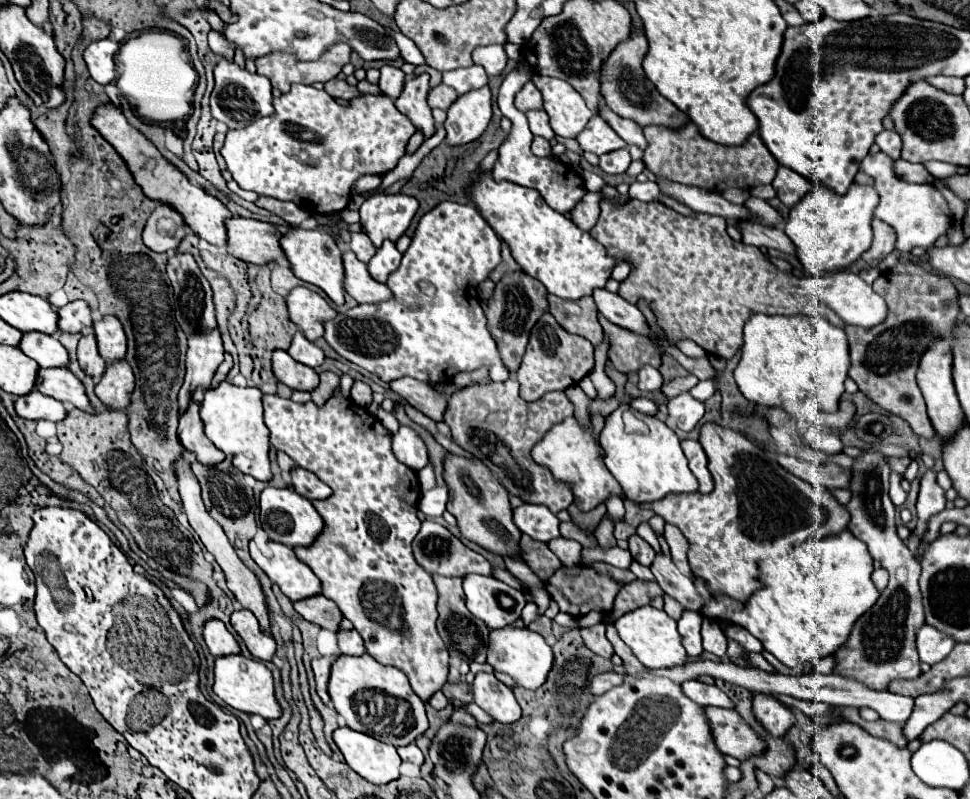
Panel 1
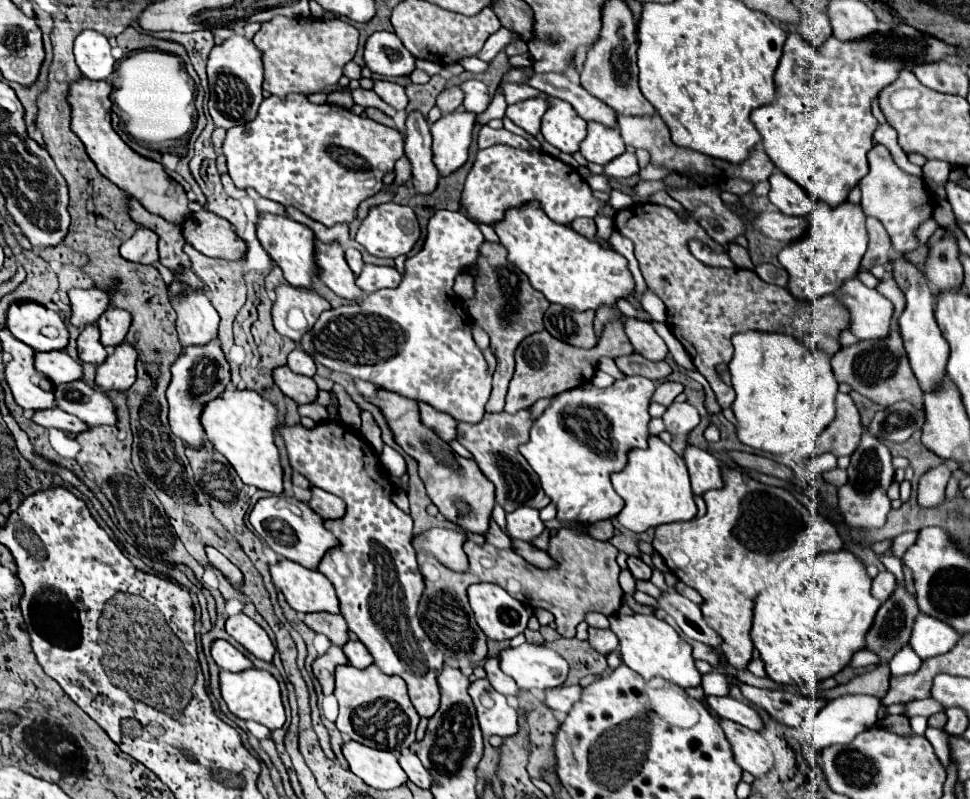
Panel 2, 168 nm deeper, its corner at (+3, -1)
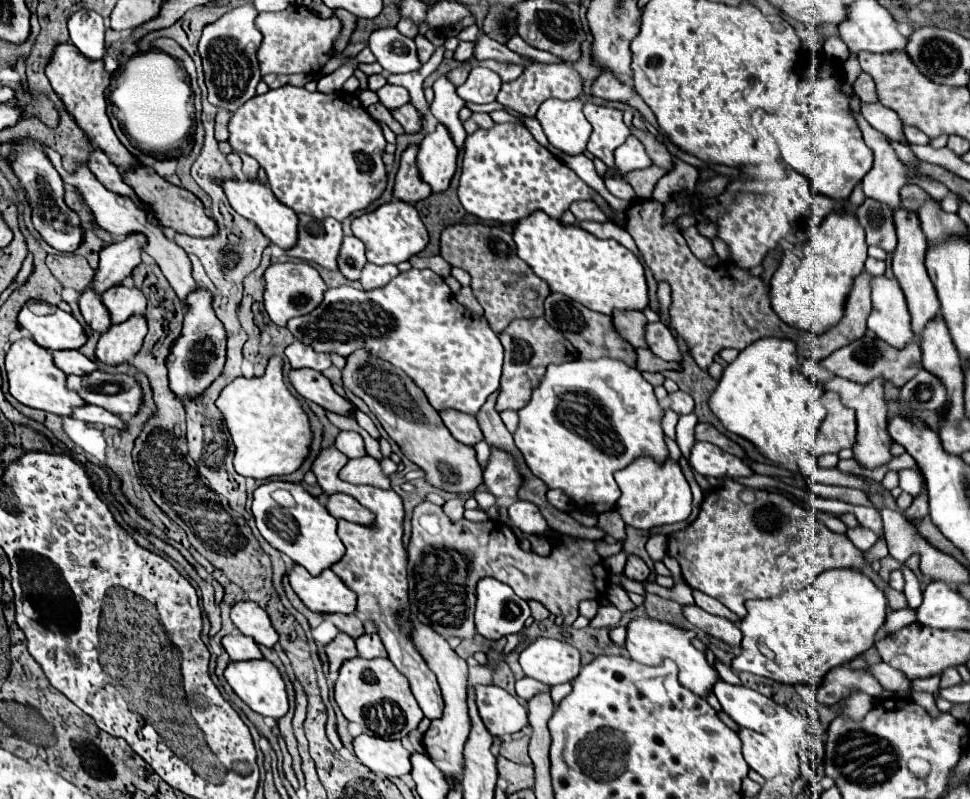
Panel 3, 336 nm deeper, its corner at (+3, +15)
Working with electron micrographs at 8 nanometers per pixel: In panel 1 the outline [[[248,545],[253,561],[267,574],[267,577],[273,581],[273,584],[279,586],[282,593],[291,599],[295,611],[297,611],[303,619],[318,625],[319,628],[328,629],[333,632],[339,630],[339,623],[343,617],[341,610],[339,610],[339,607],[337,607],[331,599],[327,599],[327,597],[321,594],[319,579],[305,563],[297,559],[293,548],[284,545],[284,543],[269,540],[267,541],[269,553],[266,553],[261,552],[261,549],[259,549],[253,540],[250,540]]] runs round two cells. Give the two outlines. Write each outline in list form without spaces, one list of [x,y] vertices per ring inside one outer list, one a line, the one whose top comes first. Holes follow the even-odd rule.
[[[250,540],[248,545],[253,561],[267,574],[273,584],[279,586],[291,602],[321,594],[319,579],[305,563],[297,559],[293,548],[269,540],[269,553],[266,553],[261,552],[253,540]]]
[[[322,594],[292,602],[295,611],[319,628],[337,632],[343,615],[339,607]]]

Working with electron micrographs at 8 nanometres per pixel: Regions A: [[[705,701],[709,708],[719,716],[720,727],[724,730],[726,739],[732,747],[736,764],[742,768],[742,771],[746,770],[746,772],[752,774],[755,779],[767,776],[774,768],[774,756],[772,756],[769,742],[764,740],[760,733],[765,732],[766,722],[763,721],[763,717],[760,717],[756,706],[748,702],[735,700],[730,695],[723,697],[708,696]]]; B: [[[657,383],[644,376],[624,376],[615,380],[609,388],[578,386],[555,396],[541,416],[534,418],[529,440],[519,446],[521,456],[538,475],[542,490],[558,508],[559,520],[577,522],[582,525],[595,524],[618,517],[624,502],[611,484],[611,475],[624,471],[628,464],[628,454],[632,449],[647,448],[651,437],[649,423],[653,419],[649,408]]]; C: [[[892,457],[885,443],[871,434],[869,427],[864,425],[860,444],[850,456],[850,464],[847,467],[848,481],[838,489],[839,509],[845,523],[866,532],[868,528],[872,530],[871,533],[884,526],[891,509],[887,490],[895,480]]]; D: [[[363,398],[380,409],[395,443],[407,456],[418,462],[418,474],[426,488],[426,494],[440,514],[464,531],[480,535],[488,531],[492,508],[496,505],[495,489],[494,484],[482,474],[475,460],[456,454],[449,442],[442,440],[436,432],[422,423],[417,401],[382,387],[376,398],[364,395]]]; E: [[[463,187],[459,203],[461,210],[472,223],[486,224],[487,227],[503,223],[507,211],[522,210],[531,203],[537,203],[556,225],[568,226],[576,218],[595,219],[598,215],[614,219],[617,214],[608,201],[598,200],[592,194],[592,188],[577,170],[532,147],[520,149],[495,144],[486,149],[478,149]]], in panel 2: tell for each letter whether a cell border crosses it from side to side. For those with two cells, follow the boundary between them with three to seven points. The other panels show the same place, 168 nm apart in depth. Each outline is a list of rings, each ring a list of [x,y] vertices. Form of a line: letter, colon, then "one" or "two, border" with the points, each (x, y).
A: two, border (719, 719), (730, 719), (749, 730), (759, 733)
B: one
C: one
D: one
E: one

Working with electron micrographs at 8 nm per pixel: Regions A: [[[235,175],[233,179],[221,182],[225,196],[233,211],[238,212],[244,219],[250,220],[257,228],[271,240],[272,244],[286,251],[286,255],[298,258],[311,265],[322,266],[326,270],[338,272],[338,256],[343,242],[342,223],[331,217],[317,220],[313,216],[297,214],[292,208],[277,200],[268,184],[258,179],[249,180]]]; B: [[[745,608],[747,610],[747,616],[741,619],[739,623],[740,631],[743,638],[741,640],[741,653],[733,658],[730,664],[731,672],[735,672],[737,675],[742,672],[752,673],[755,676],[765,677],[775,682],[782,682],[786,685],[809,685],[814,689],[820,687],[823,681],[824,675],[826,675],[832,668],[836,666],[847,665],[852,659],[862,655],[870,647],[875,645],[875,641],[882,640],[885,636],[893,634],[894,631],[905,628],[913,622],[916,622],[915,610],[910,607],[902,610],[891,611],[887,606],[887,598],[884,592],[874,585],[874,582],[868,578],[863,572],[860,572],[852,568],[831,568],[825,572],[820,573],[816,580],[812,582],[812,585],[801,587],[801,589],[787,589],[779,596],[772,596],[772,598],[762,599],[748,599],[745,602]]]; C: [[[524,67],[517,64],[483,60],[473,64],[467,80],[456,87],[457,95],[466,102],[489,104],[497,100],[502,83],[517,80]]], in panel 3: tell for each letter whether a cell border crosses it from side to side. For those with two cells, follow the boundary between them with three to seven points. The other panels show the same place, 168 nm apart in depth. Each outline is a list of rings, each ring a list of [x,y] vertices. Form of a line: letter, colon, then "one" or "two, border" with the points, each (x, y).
A: two, border (299, 215), (296, 240), (286, 251)
B: two, border (888, 609), (882, 625), (874, 635), (875, 640)
C: two, border (476, 63), (491, 69), (503, 82)

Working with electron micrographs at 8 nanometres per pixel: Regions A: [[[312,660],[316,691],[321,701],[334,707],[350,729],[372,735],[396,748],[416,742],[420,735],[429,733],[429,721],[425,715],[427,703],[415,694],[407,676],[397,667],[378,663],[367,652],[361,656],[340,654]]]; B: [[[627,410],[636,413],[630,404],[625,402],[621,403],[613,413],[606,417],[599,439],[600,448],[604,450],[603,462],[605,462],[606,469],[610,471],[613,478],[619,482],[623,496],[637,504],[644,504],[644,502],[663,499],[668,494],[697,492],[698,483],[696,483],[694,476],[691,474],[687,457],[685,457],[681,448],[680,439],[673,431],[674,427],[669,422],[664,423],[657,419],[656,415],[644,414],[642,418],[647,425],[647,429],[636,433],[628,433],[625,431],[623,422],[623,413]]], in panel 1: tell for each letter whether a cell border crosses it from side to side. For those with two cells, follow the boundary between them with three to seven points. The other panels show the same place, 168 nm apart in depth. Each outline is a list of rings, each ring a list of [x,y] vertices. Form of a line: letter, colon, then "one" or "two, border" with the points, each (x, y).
A: two, border (335, 657), (330, 665), (327, 679), (327, 691), (332, 705)
B: one

